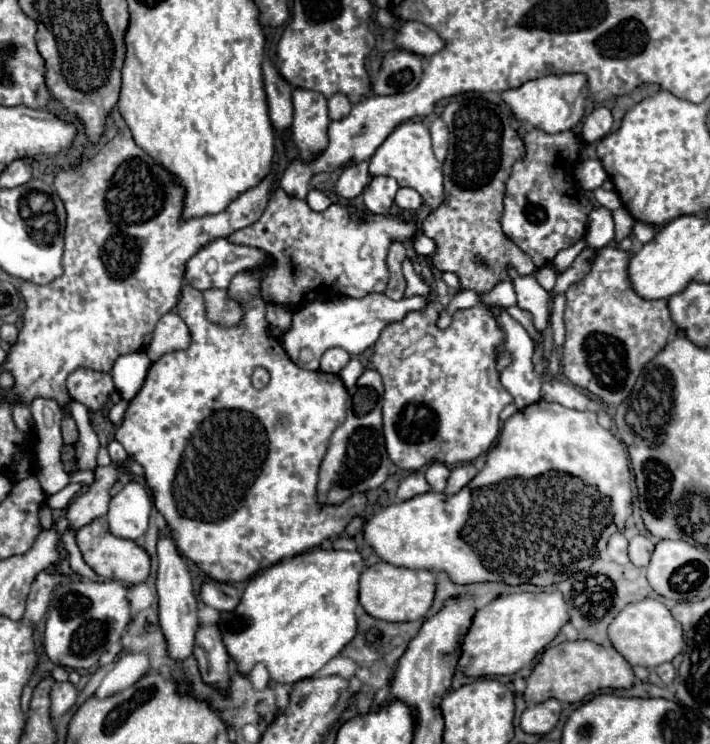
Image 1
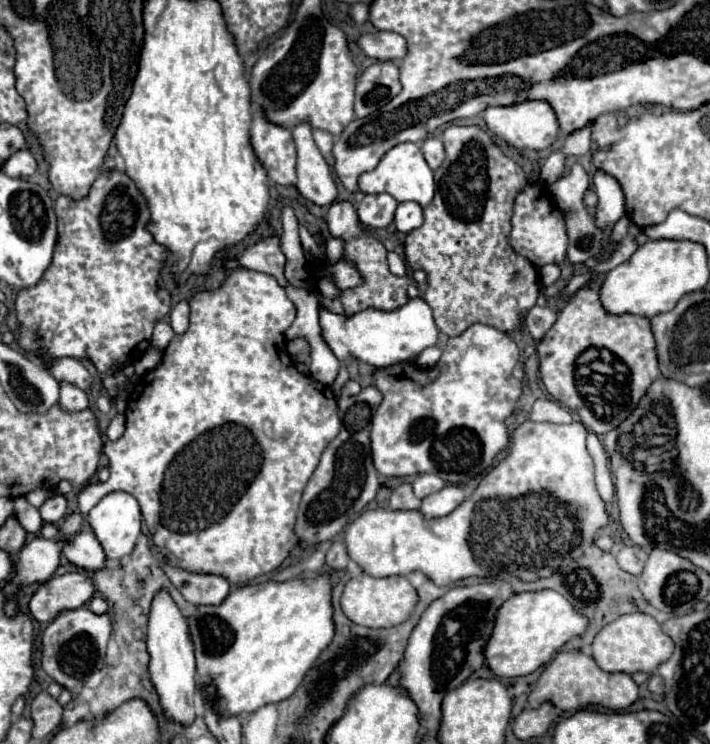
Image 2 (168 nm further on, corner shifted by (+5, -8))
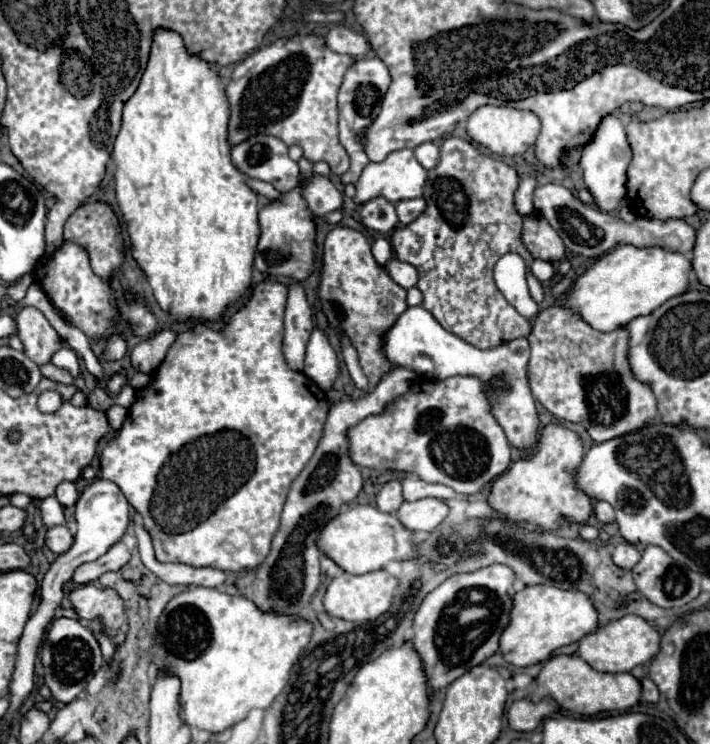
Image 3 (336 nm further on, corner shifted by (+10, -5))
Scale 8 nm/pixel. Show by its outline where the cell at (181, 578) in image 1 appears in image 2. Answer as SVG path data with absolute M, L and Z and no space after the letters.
M158 590L148 620L148 654L150 654L150 676L152 684L160 694L160 704L166 712L166 718L172 718L180 724L190 724L196 718L196 658L194 658L194 642L190 642L190 628L186 626L186 618L180 608L168 594L168 590Z

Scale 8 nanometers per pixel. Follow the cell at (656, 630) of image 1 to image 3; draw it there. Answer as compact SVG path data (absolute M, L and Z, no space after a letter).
M625 615L619 621L611 621L599 627L595 633L589 633L579 641L577 655L587 661L593 669L605 673L621 673L631 671L635 665L649 663L659 651L659 633L641 617Z

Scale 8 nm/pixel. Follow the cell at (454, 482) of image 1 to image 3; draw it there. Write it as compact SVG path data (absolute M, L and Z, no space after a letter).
M419 499L403 503L395 513L409 531L433 531L447 517L449 507L441 499Z

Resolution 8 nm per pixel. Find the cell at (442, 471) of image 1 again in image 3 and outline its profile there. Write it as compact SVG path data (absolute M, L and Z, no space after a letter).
M407 477L403 481L403 499L405 501L417 501L425 497L437 497L437 499L453 499L457 493L451 487L445 487L441 483L425 483L419 477Z

